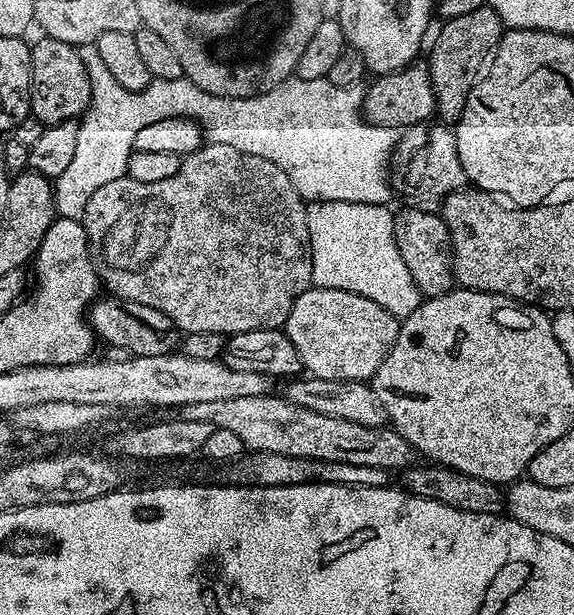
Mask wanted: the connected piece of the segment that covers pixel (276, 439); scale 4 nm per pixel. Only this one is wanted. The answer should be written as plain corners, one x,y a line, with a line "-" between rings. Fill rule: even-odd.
275,394
189,404
178,407
177,416
183,420
204,420
213,427
228,429
243,441
248,451
254,453
366,465
390,472
396,471
395,468
406,469
417,460
416,450
390,426
361,425
338,417
325,416

